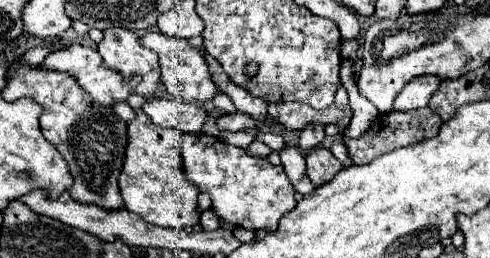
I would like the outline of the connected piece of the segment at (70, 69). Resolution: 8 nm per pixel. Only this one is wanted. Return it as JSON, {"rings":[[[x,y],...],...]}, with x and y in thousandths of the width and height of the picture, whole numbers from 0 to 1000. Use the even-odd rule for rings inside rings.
{"rings":[[[143,174],[135,190],[118,190],[118,198],[106,198],[94,213],[94,229],[78,252],[82,267],[102,267],[102,275],[127,275],[127,283],[139,283],[147,291],[167,353],[176,353],[188,384],[188,399],[196,407],[208,407],[208,415],[229,415],[233,399],[241,391],[257,391],[257,376],[265,360],[273,360],[273,337],[286,306],[269,306],[265,322],[257,322],[237,275],[212,260],[208,229],[204,229],[204,205],[188,182],[176,182],[176,174]]]}

